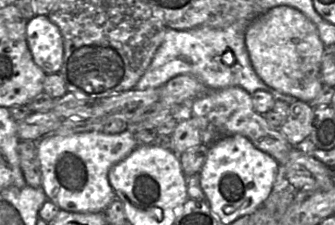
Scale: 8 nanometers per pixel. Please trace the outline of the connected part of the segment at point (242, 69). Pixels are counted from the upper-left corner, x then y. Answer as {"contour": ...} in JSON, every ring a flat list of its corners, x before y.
{"contour":[[238,20,225,29,198,27,189,30,175,30,167,28,163,42,134,89,158,88,173,77,189,74,199,79,209,89,238,86,250,95,257,90,263,90,270,93,275,100,288,104,300,101,269,87,256,74,245,45,245,31,250,22,249,20]]}

